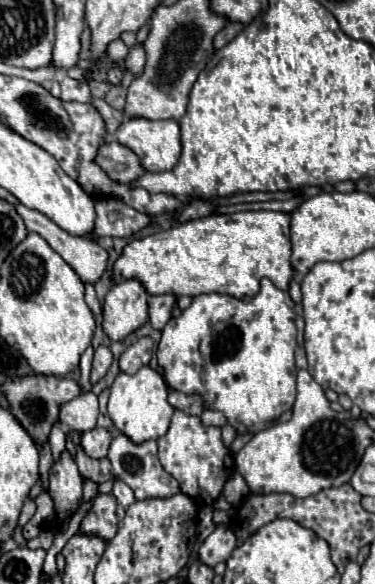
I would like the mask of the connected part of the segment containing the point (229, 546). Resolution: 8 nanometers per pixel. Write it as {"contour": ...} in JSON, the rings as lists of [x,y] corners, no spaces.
{"contour":[[[218,526],[200,546],[198,560],[210,568],[214,568],[218,562],[226,562],[236,548],[236,538],[232,530],[226,526]]]}

